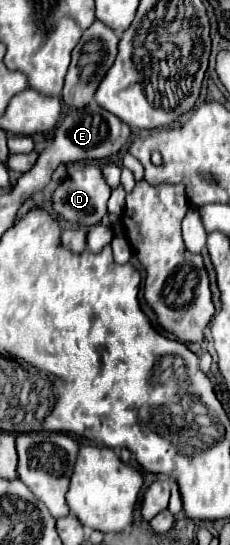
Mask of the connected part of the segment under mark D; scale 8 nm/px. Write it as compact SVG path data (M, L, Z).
M96 163L86 165L84 169L76 169L74 173L70 173L52 193L52 211L54 215L70 221L70 223L78 223L80 227L92 227L98 225L104 215L106 215L106 201L110 197L110 187L104 183L100 167Z

